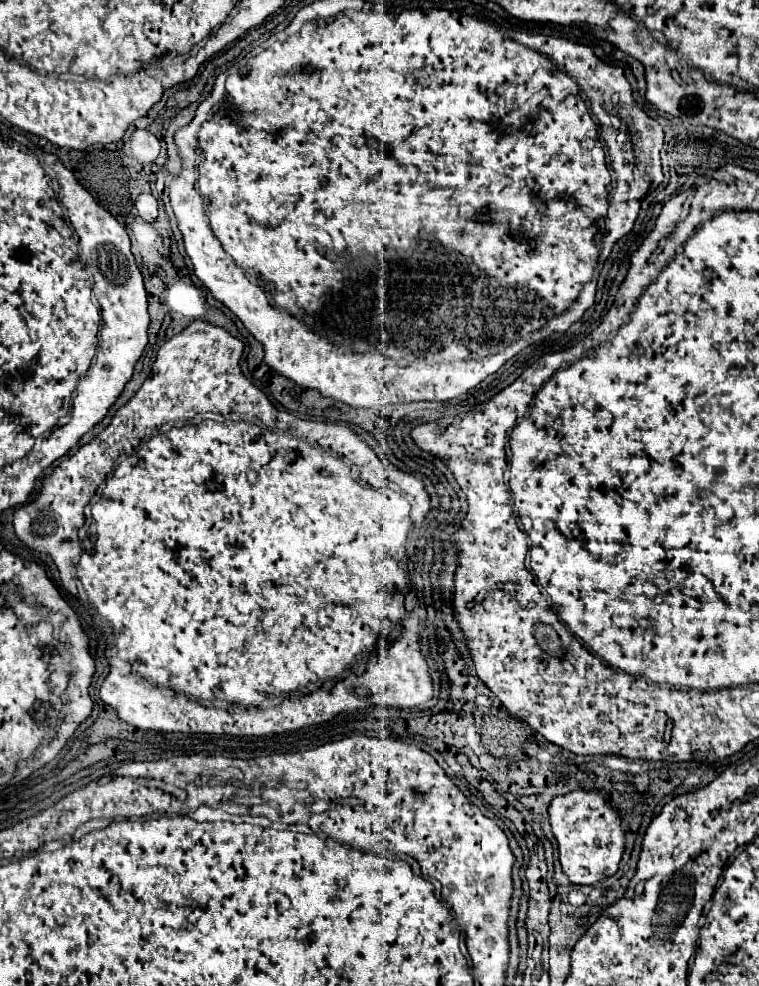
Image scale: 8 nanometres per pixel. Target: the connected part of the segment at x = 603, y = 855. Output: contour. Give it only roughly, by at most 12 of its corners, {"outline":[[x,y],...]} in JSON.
{"outline":[[594,792],[550,802],[562,870],[572,884],[616,874],[618,810]]}

